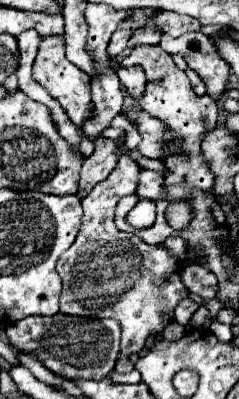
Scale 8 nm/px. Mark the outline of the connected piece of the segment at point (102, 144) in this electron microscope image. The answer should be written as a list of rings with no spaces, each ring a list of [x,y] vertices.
[[[97,139],[95,143],[95,151],[93,155],[89,155],[85,161],[83,161],[83,167],[81,167],[81,183],[79,183],[79,193],[77,197],[79,199],[85,199],[87,193],[101,181],[105,181],[105,177],[113,171],[113,165],[117,163],[117,159],[125,155],[125,153],[119,153],[117,149],[117,143],[111,141],[111,139]]]

